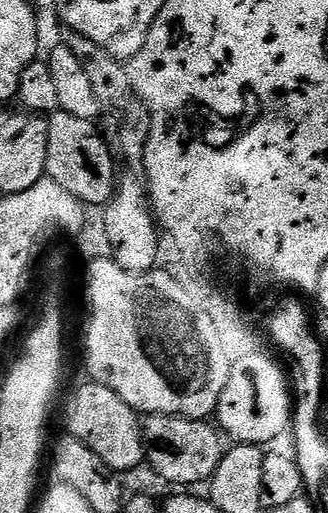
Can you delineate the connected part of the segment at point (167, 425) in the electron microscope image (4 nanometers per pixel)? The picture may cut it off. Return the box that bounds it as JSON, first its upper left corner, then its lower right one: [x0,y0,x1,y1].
[141,414,224,488]

